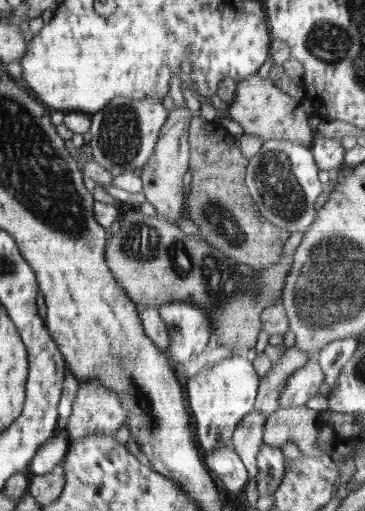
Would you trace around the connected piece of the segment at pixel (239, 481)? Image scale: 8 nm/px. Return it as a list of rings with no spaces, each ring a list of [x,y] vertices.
[[[224,447],[210,451],[204,462],[209,472],[220,480],[228,492],[240,493],[245,490],[249,478],[247,468],[234,448]]]

